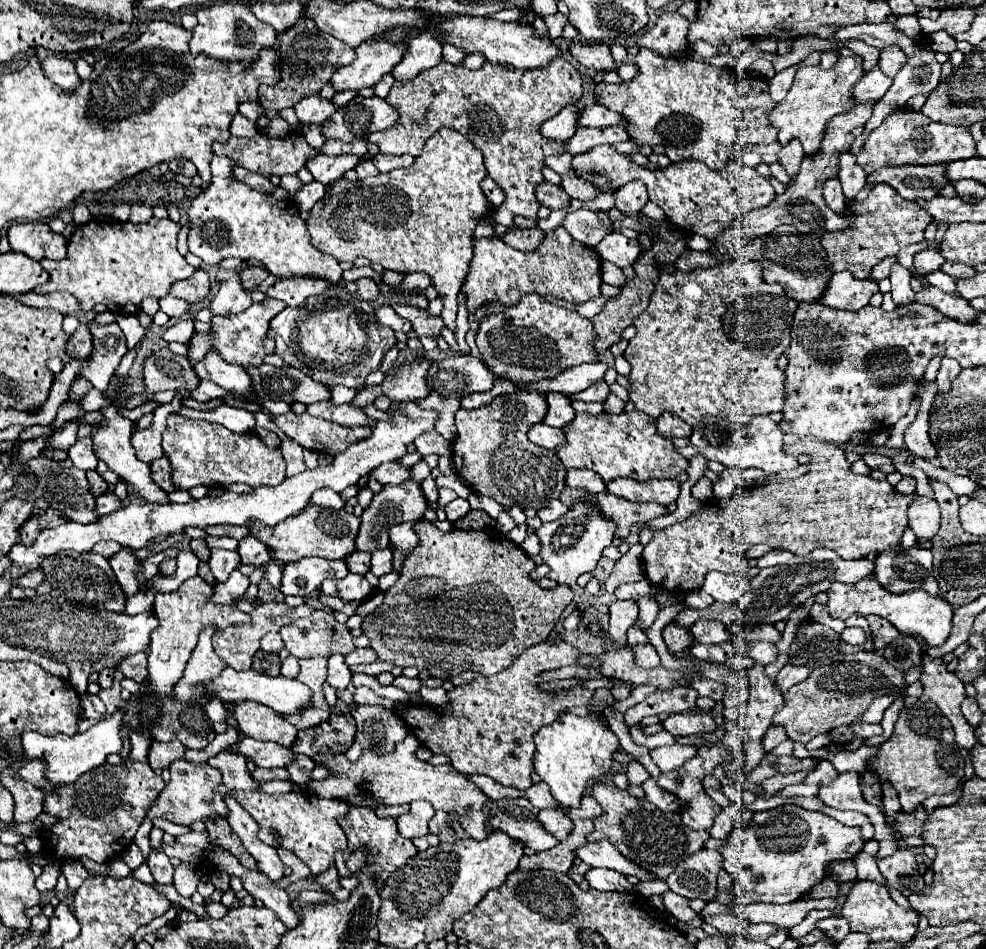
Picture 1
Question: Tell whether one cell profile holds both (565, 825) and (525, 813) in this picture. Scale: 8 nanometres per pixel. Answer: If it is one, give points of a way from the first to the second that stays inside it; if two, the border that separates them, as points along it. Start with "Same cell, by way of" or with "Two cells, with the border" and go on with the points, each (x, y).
Two cells, with the border (539, 812), (539, 822), (543, 825), (543, 828), (546, 829), (547, 832), (552, 833), (552, 835), (558, 840), (558, 843)

